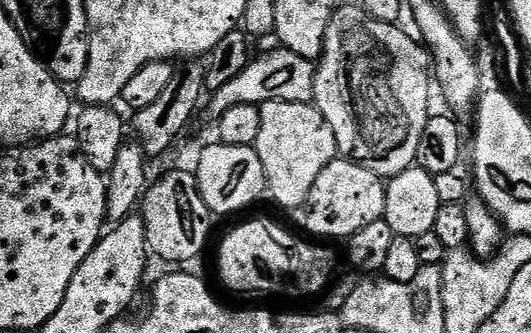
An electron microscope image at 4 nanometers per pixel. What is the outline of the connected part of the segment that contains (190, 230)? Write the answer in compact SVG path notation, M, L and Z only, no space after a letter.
M190 171L171 172L161 177L156 184L154 181L141 201L141 217L150 255L168 260L171 266L187 266L190 260L197 259L211 236L213 213L205 206Z

